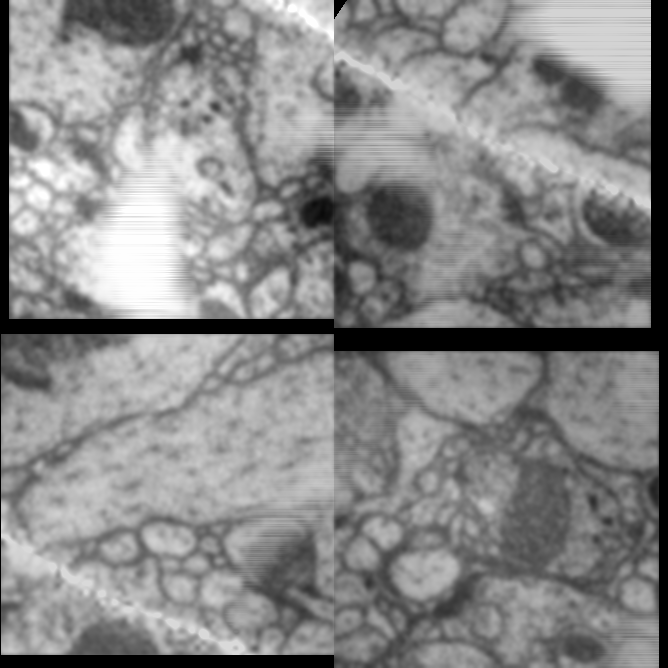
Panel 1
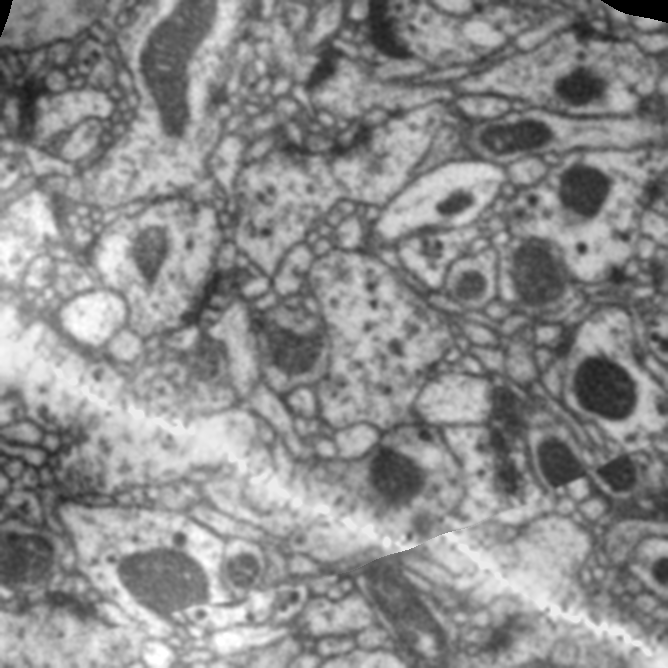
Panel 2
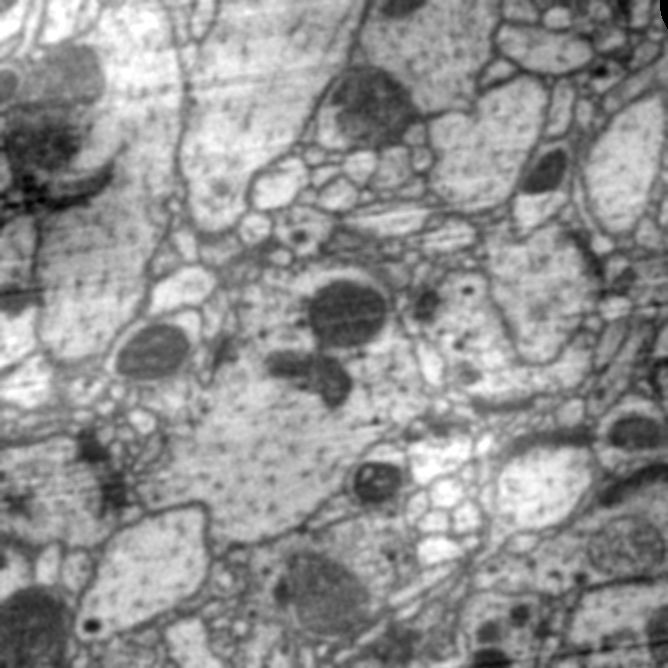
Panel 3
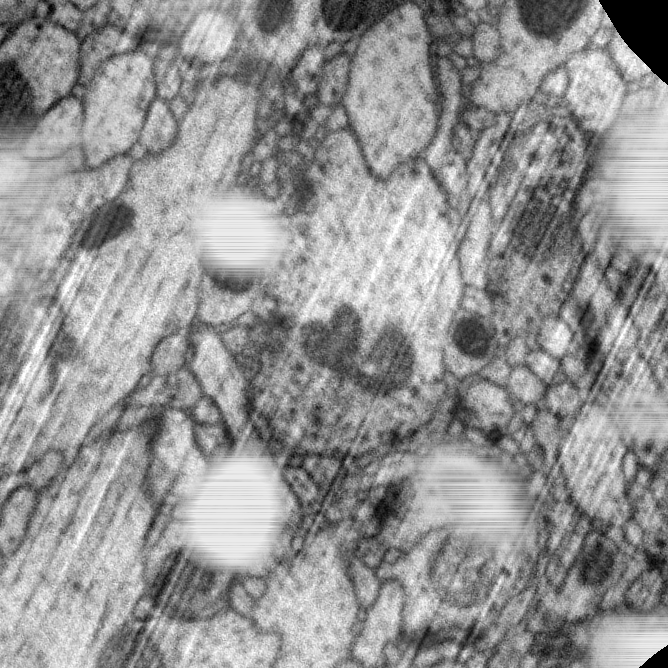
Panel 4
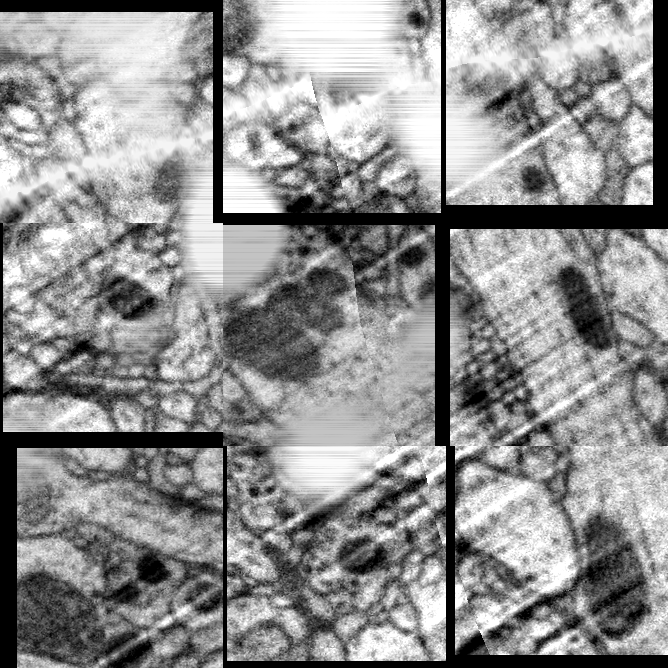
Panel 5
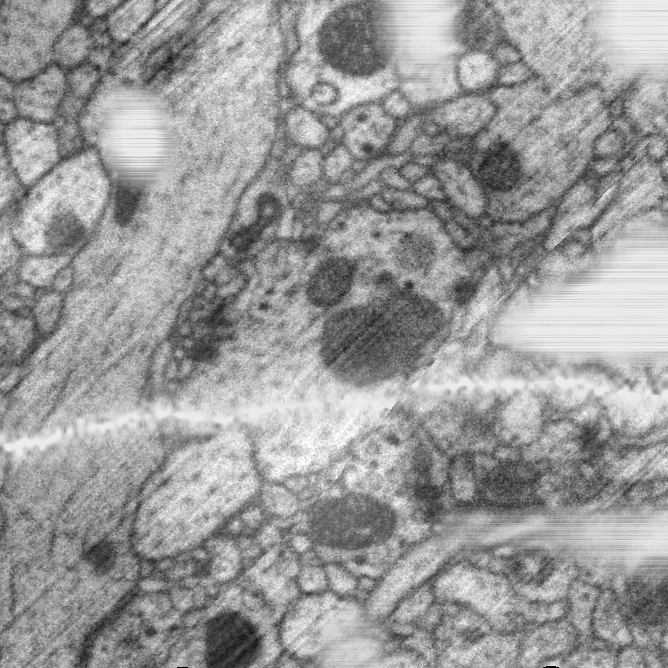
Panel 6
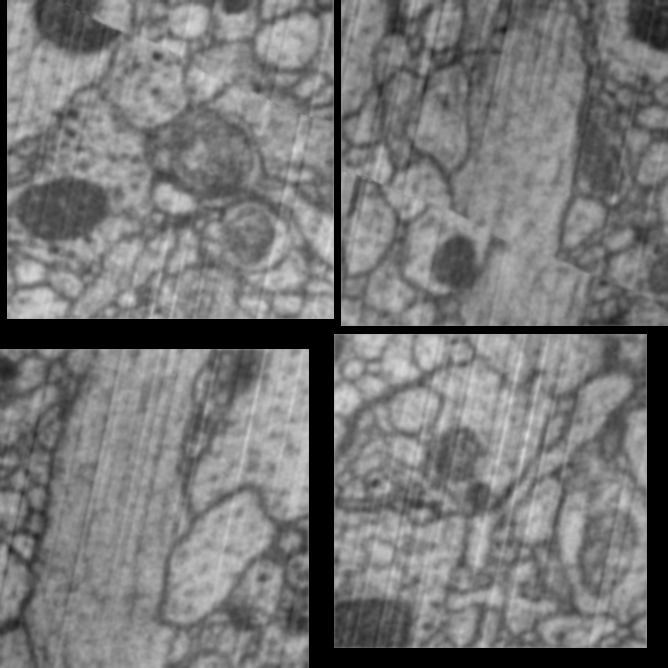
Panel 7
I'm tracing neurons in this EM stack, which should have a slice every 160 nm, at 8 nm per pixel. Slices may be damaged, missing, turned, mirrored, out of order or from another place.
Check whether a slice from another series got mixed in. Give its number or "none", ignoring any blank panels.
2

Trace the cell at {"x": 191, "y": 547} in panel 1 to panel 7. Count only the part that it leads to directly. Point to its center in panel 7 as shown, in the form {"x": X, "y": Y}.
{"x": 650, "y": 28}

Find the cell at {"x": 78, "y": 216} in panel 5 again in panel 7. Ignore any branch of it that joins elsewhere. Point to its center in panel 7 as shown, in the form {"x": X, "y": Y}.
{"x": 533, "y": 521}

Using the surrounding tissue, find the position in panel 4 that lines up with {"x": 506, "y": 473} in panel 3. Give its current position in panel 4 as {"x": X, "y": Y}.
{"x": 556, "y": 444}

